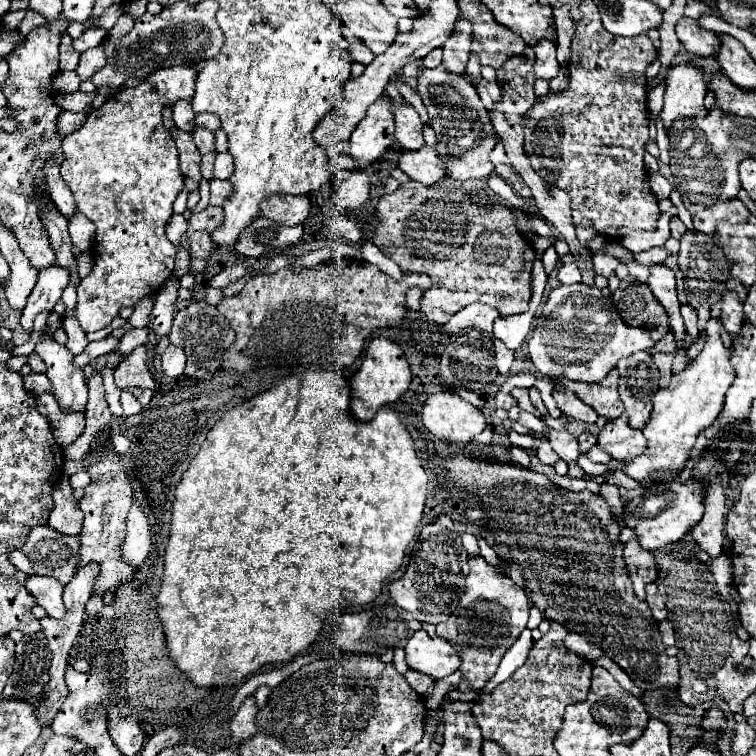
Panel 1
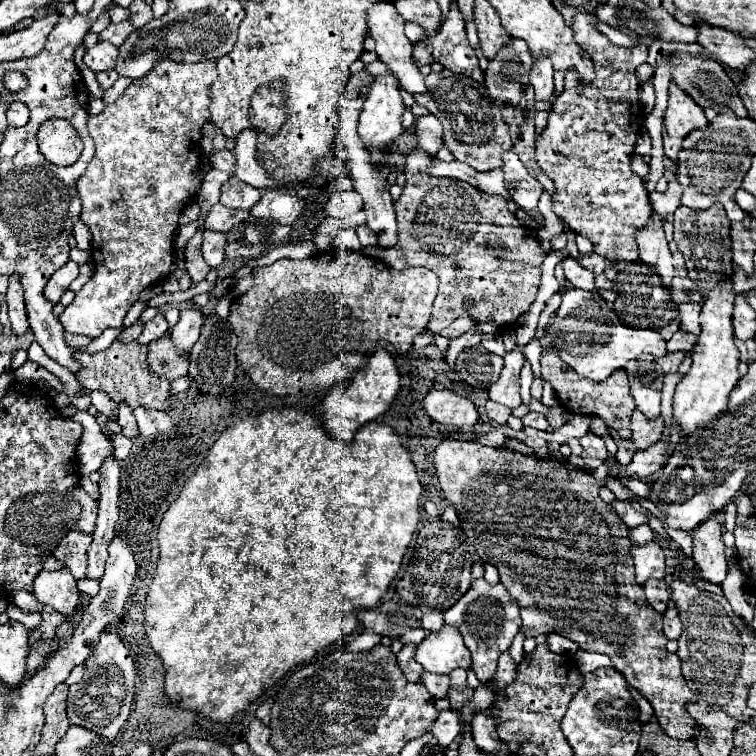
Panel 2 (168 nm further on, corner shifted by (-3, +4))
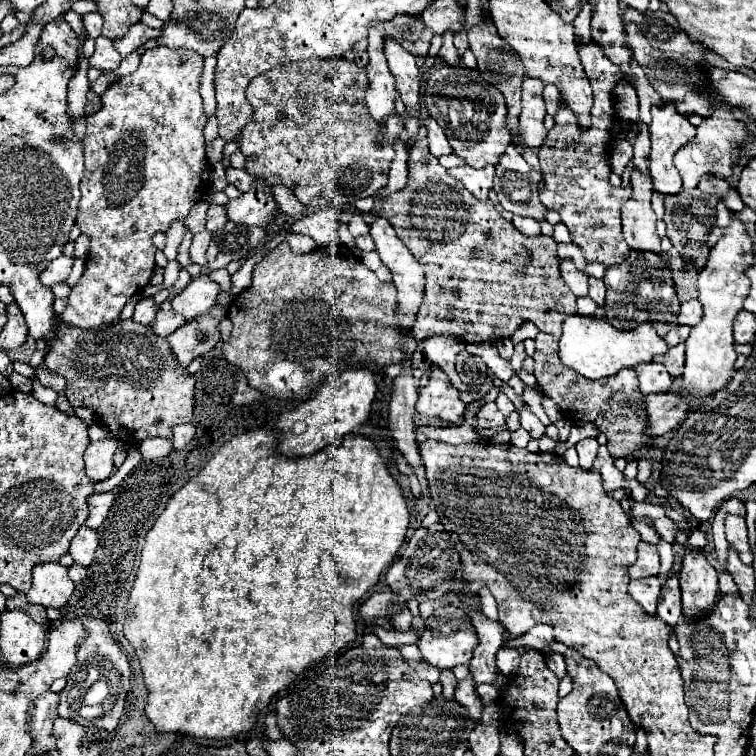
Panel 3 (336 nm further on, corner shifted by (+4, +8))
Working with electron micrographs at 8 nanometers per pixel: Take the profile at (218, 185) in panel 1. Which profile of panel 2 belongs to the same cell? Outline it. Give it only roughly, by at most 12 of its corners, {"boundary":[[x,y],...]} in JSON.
{"boundary":[[236,180],[222,184],[220,204],[250,210],[260,190]]}

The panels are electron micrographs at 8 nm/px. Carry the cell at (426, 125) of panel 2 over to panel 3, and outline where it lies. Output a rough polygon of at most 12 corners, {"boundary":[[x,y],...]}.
{"boundary":[[433,118],[425,120],[429,150],[437,158],[453,154],[445,132]]}

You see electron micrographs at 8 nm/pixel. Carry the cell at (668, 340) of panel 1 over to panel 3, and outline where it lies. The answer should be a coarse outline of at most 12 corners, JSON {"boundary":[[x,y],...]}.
{"boundary":[[675,326],[665,336],[669,346],[685,342],[689,326]]}

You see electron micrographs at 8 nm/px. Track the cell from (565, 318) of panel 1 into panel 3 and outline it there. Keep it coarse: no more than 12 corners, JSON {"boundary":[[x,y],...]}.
{"boundary":[[567,316],[561,362],[589,380],[651,362],[667,344],[651,324],[623,332]]}

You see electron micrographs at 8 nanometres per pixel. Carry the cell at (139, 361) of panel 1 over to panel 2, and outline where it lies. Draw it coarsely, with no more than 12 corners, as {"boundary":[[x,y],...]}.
{"boundary":[[170,336],[148,344],[148,368],[160,378],[186,376]]}

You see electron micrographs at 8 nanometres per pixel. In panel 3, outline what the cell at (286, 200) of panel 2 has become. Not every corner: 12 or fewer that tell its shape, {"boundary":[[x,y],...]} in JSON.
{"boundary":[[257,180],[253,192],[225,210],[235,224],[267,226],[275,214],[271,188]]}

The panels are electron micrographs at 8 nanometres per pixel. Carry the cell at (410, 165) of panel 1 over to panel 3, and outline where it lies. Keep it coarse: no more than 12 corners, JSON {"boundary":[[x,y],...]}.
{"boundary":[[451,168],[449,174],[465,184],[479,200],[493,188],[495,168]]}

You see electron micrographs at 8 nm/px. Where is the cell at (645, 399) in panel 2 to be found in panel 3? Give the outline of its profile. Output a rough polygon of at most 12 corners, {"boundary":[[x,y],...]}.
{"boundary":[[639,364],[641,392],[671,388],[673,378],[663,364]]}

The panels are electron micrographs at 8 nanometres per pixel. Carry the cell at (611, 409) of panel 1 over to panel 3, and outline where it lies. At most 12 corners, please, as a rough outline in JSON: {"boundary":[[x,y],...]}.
{"boundary":[[539,332],[533,376],[569,420],[593,422],[611,458],[653,448],[635,370],[589,380]]}

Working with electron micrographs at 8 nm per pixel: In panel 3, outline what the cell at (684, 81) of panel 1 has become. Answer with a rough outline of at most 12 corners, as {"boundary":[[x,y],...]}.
{"boundary":[[673,104],[651,106],[653,190],[675,194],[673,156],[695,128]]}

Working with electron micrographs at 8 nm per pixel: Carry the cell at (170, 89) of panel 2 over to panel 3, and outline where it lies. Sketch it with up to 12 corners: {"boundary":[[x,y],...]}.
{"boundary":[[165,46],[85,118],[61,320],[115,322],[209,192],[203,58]]}

